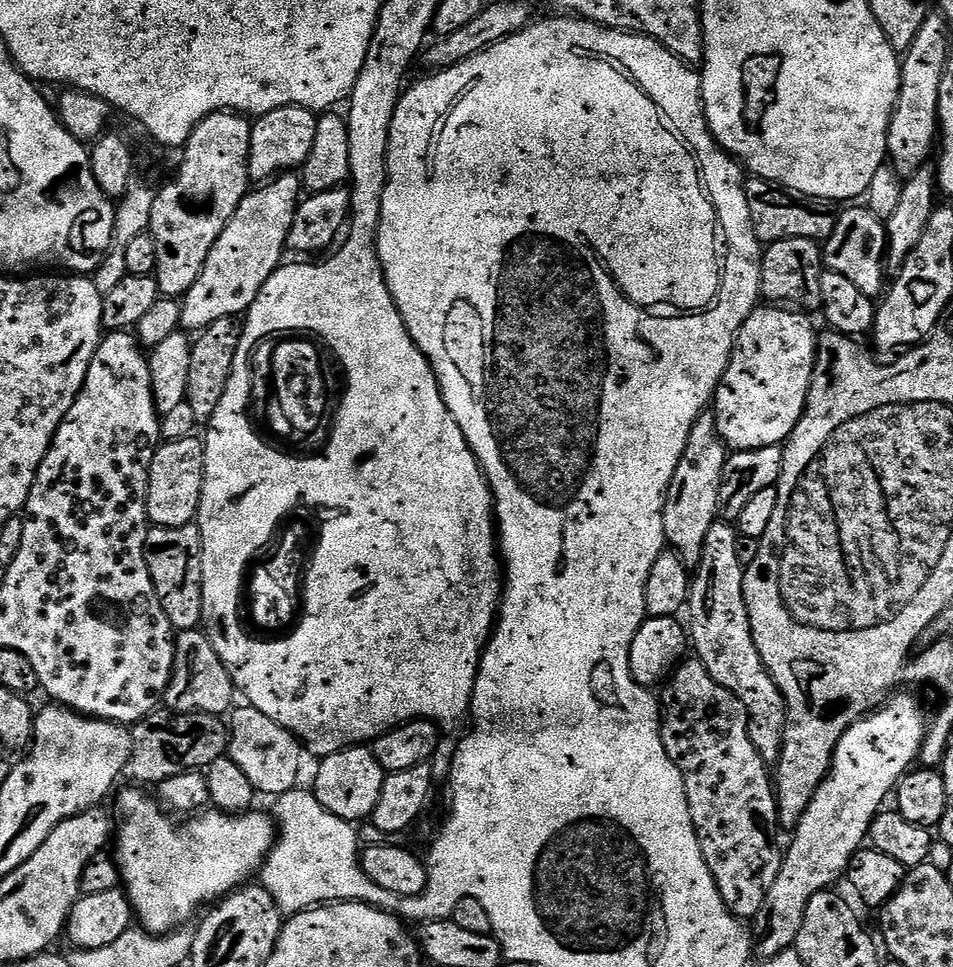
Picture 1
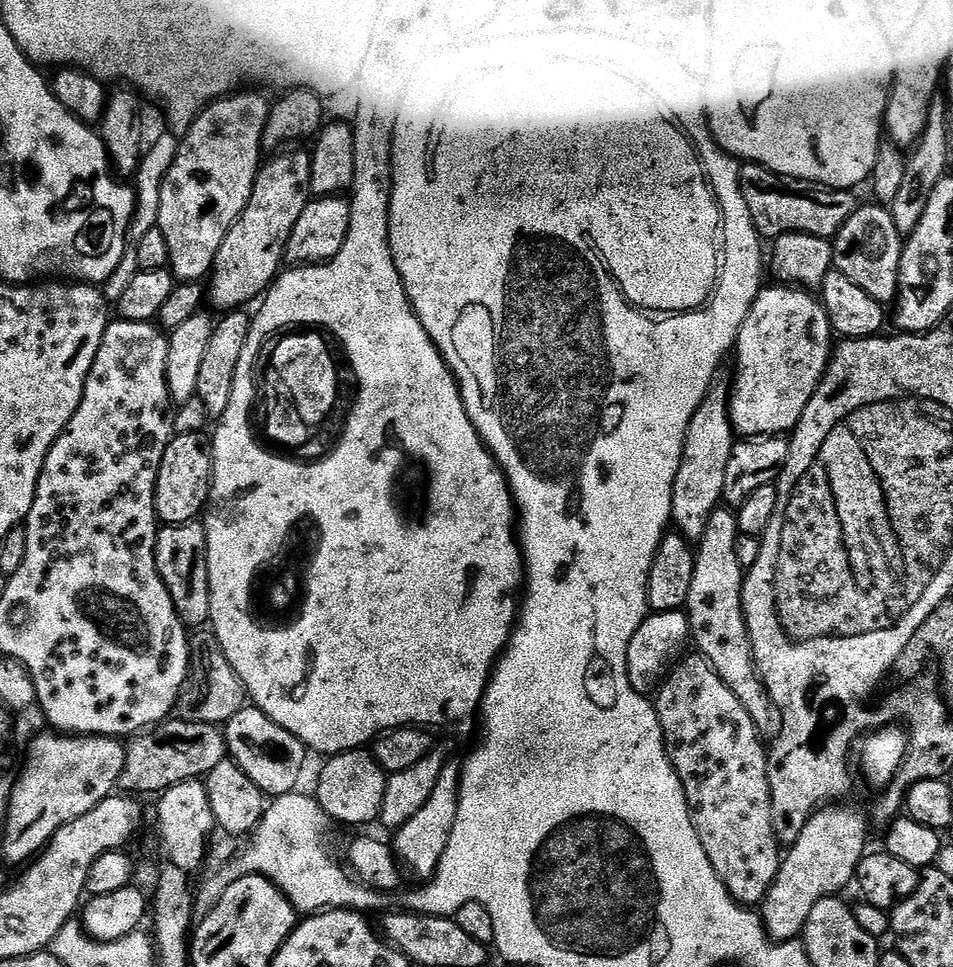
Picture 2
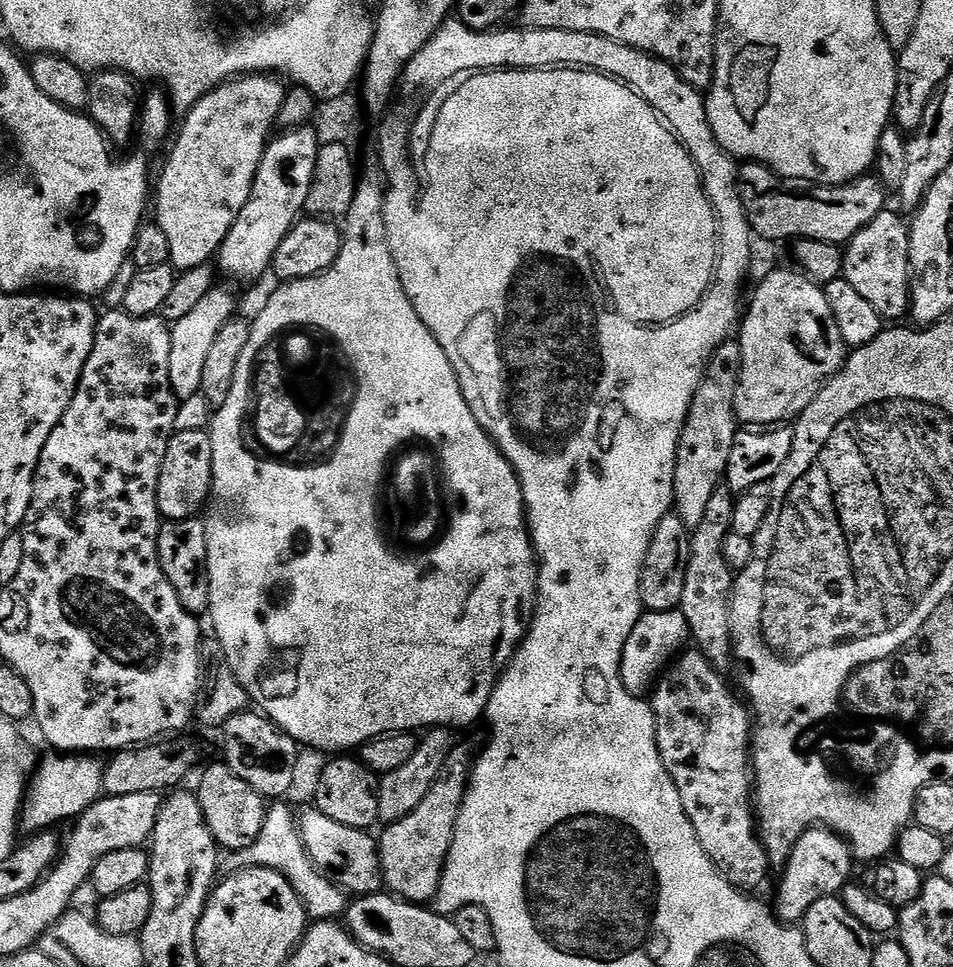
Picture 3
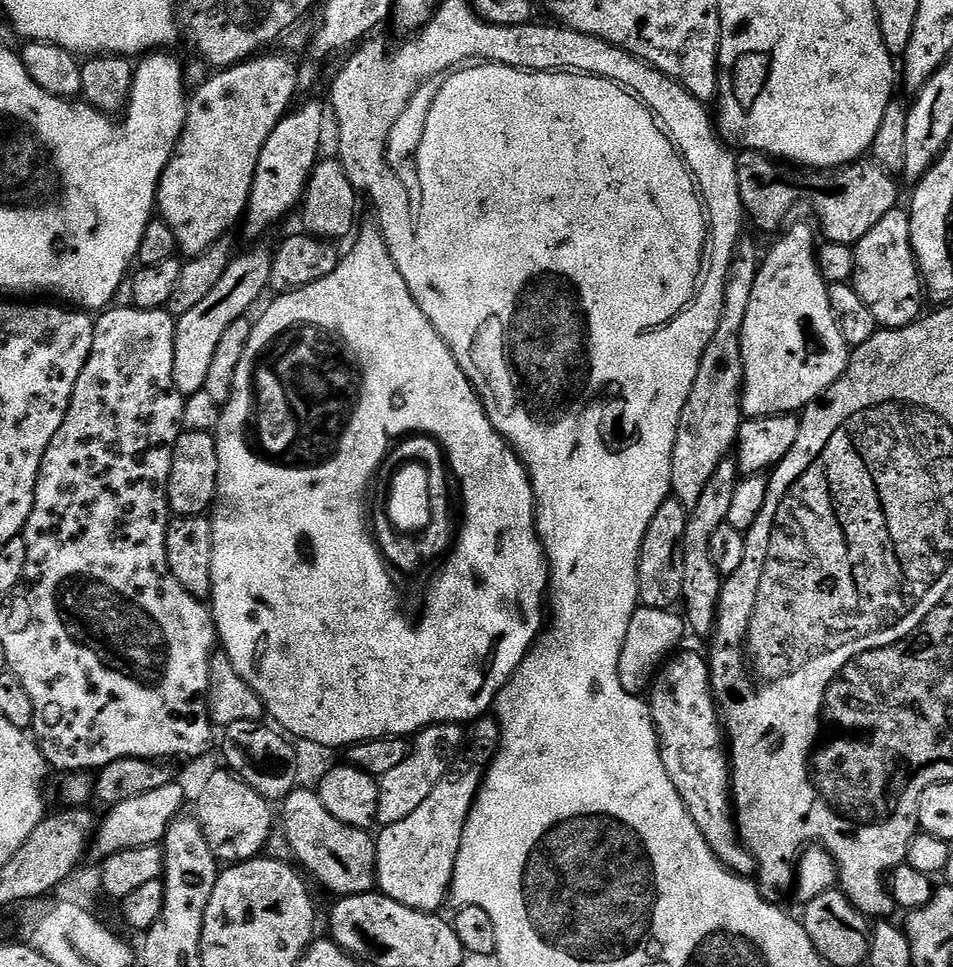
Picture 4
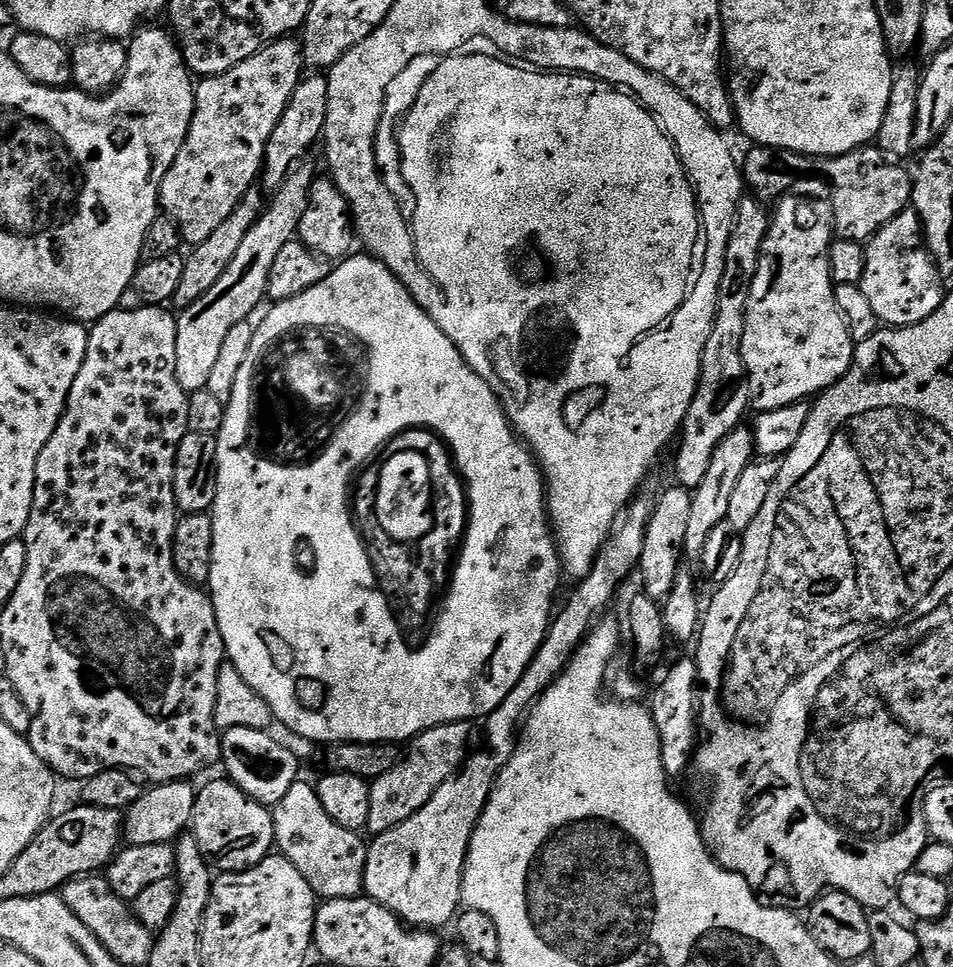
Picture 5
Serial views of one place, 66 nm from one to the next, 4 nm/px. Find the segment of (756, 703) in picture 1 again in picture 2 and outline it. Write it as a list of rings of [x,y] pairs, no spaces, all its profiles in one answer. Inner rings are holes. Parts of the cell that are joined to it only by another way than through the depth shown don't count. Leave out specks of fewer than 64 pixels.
[[[718,506],[706,522],[706,530],[695,545],[694,576],[690,578],[690,592],[686,615],[691,628],[691,643],[695,651],[708,660],[710,667],[734,690],[734,698],[746,706],[746,714],[754,722],[757,732],[775,733],[780,726],[780,709],[768,696],[756,671],[752,649],[748,646],[748,627],[744,622],[744,577],[746,569],[738,562],[736,539],[740,527],[736,512],[727,506]]]

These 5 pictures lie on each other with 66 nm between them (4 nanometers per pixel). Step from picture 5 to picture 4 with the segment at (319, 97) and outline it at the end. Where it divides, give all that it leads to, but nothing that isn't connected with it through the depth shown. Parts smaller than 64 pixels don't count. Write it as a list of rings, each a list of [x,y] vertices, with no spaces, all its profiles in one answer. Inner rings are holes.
[[[315,98],[305,99],[305,104],[297,103],[294,110],[289,111],[274,126],[270,138],[266,138],[266,146],[262,146],[262,154],[258,154],[258,166],[254,170],[252,192],[248,195],[248,207],[242,220],[242,229],[248,236],[260,236],[271,224],[279,222],[283,216],[297,211],[298,205],[304,199],[304,191],[308,185],[308,173],[314,170],[316,161],[321,155],[320,139],[324,136],[324,108]]]

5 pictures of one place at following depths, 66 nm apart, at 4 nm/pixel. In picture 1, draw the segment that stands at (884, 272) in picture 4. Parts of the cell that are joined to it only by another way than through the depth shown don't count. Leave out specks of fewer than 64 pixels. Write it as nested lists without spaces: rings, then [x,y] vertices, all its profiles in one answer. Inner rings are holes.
[[[848,206],[848,208],[839,213],[836,217],[836,225],[834,230],[828,235],[827,240],[822,244],[822,255],[824,258],[824,267],[827,271],[834,274],[842,274],[852,285],[858,286],[858,290],[862,290],[862,294],[873,298],[880,298],[886,292],[886,280],[884,284],[884,272],[886,273],[886,261],[888,259],[888,229],[885,221],[879,220],[867,206],[860,208],[852,208],[856,206]]]

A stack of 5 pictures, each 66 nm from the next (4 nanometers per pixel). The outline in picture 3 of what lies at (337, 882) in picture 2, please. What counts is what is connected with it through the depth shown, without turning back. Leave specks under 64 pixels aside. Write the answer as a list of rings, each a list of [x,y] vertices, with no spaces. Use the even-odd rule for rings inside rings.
[[[284,802],[273,804],[276,805],[273,808],[271,805],[264,813],[262,834],[258,834],[256,841],[248,848],[237,852],[228,852],[220,861],[219,871],[231,874],[240,872],[244,868],[269,868],[282,874],[282,878],[286,878],[286,882],[290,882],[290,886],[294,886],[298,898],[304,903],[305,912],[313,921],[336,920],[343,917],[344,913],[348,911],[349,893],[338,887],[328,877],[323,876],[315,862],[308,856],[300,837],[297,813],[295,811],[292,813]]]

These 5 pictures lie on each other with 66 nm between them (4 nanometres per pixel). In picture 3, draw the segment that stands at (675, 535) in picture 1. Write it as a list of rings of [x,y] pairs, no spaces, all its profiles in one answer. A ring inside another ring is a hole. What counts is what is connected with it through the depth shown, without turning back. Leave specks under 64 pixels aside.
[[[725,342],[712,353],[712,361],[702,373],[703,379],[696,388],[688,407],[688,417],[680,431],[680,445],[676,451],[674,470],[674,512],[690,530],[702,522],[702,514],[710,502],[710,494],[721,487],[722,477],[728,471],[730,446],[738,431],[734,410],[736,387],[742,370],[742,350],[739,343]]]

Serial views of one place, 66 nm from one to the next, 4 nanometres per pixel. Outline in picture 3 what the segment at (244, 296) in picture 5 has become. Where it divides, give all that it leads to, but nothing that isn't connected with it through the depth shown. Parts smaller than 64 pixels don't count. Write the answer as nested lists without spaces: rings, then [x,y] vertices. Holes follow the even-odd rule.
[[[217,286],[186,314],[186,318],[175,321],[171,325],[172,337],[170,338],[170,386],[174,390],[177,401],[194,398],[200,395],[202,386],[202,369],[206,358],[213,346],[214,338],[218,338],[218,330],[226,326],[226,322],[237,315],[236,296],[228,288]]]

